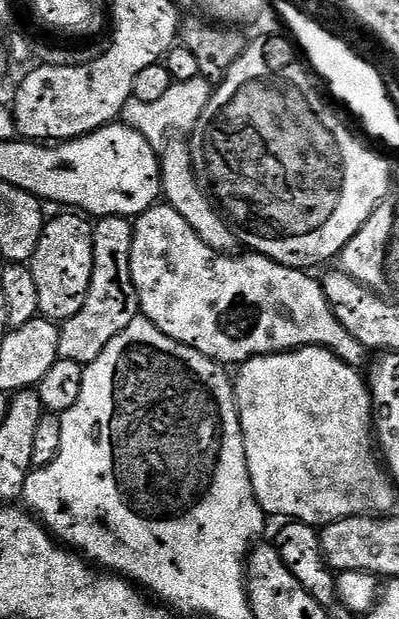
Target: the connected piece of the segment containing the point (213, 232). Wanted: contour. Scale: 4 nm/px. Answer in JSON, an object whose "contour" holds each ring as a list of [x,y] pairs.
{"contour":[[[171,139],[162,146],[159,158],[159,184],[162,200],[172,205],[177,215],[182,215],[185,223],[189,223],[189,227],[193,227],[199,238],[209,247],[213,247],[213,251],[234,254],[238,250],[235,248],[240,248],[240,234],[232,228],[228,218],[213,204],[208,190],[199,184],[199,178],[195,176],[195,161],[191,157],[191,147],[186,140]]]}

